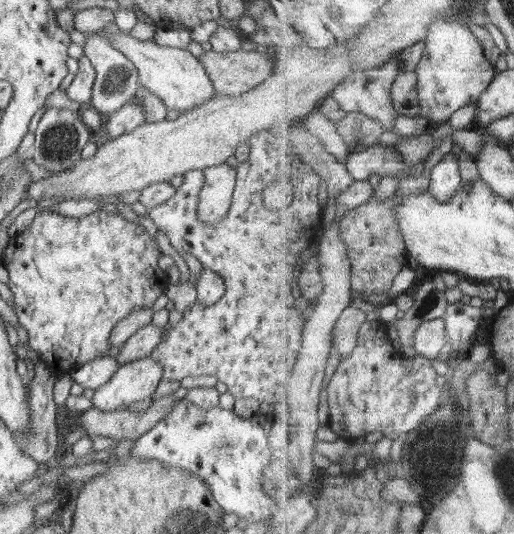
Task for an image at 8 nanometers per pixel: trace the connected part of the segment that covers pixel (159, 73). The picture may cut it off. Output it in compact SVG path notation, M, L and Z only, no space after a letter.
M104 29L99 30L99 32L90 31L90 33L86 34L86 37L93 34L105 36L110 41L111 46L118 49L123 55L126 55L138 69L140 83L147 87L151 93L162 99L169 110L175 109L180 112L193 111L196 107L213 97L215 91L206 69L198 60L198 57L193 56L189 50L159 46L153 40L141 42L131 38L127 32L120 29L118 34L114 34L114 36L117 36L116 38L110 38L110 35L104 33Z

